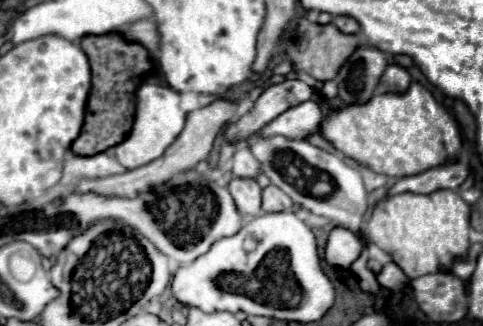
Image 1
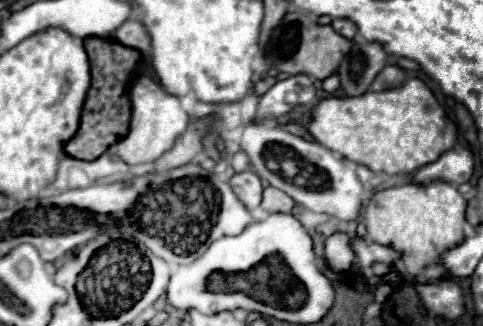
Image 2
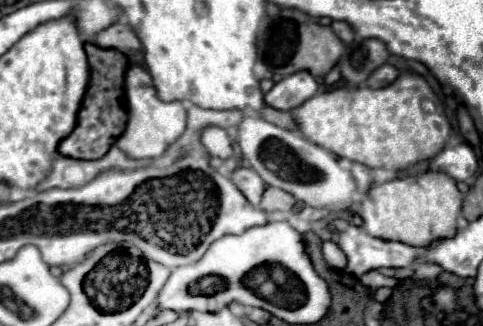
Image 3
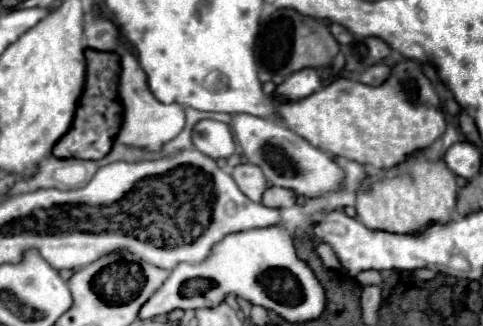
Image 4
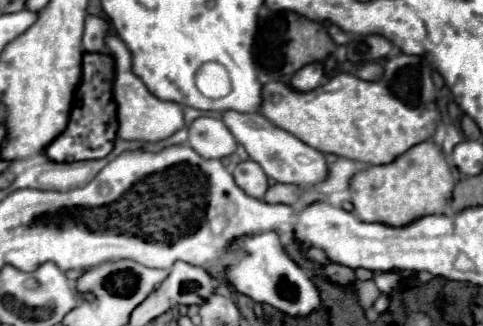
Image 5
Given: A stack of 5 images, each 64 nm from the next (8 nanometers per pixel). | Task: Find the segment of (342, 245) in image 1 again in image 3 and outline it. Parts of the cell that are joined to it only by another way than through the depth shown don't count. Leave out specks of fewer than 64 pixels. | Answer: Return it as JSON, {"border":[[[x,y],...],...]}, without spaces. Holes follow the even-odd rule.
{"border":[[[332,240],[324,242],[324,246],[322,246],[322,254],[324,254],[326,264],[328,264],[330,268],[334,268],[334,270],[344,270],[346,264],[348,264],[346,254],[342,252],[342,248],[340,248],[336,242],[332,242]]]}

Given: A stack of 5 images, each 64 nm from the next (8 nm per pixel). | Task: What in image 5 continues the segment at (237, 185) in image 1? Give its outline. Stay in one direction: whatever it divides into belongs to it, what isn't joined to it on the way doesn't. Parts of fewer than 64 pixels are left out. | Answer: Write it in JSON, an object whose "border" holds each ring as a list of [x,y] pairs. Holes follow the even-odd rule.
{"border":[[[248,160],[248,162],[240,162],[236,168],[234,168],[234,180],[236,184],[252,198],[258,198],[262,200],[264,198],[264,192],[268,190],[268,178],[264,176],[264,170]]]}

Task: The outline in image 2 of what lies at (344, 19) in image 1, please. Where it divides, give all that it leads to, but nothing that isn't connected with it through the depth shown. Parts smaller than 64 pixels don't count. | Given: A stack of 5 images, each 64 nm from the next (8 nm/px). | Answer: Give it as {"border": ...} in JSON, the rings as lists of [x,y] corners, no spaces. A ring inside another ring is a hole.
{"border":[[[338,18],[338,20],[332,20],[332,28],[338,32],[338,34],[342,34],[342,36],[346,36],[348,40],[352,40],[354,36],[356,36],[356,24],[352,22],[352,20],[346,20],[346,18]]]}

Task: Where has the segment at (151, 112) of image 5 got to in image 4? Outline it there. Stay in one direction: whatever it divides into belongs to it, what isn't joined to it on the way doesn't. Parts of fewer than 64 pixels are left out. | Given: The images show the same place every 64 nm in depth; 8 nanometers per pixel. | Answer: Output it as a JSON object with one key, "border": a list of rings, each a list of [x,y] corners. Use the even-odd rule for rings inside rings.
{"border":[[[122,54],[122,74],[120,74],[120,98],[124,104],[124,124],[116,140],[130,148],[140,148],[148,152],[158,152],[166,142],[176,138],[184,128],[184,106],[158,102],[150,88],[144,70],[132,54]]]}

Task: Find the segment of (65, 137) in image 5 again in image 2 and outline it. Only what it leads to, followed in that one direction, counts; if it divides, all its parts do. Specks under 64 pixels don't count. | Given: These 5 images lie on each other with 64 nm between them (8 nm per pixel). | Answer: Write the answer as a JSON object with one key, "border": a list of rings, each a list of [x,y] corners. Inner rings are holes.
{"border":[[[86,38],[84,48],[90,58],[92,68],[92,86],[88,90],[88,98],[84,102],[82,122],[76,136],[66,144],[66,154],[80,160],[96,160],[102,156],[114,142],[128,134],[130,124],[130,86],[138,76],[138,60],[140,52],[136,48],[122,46],[112,38]]]}

